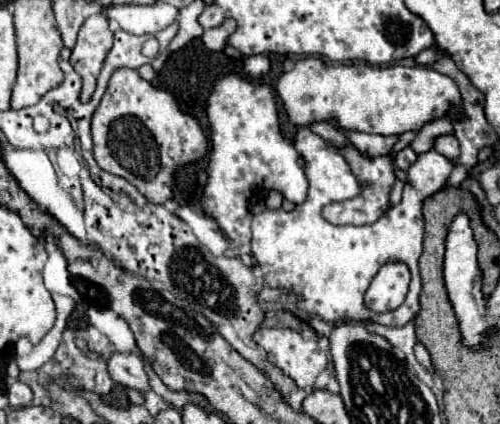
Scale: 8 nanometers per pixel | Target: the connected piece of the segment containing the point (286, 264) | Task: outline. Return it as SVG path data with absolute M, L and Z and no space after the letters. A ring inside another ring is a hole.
M303 127L295 135L295 149L299 157L305 159L303 171L309 179L309 197L303 205L297 205L291 213L283 209L265 209L253 217L253 237L251 253L257 257L259 271L265 283L273 289L283 287L299 293L303 301L297 303L299 309L307 313L317 313L325 321L337 319L355 319L355 321L373 321L381 325L401 327L409 323L419 309L419 293L422 288L417 261L423 251L424 218L423 199L437 193L447 177L453 171L453 163L439 155L435 149L417 157L415 165L407 171L409 185L403 189L403 201L391 207L379 221L371 225L331 225L321 217L323 205L341 202L342 198L359 195L361 187L351 169L345 165L341 153L333 153L333 145L313 133L309 127ZM329 159L335 159L339 167L333 167ZM387 261L403 261L411 271L409 293L401 307L389 313L373 313L363 305L363 295L371 285L371 279Z

